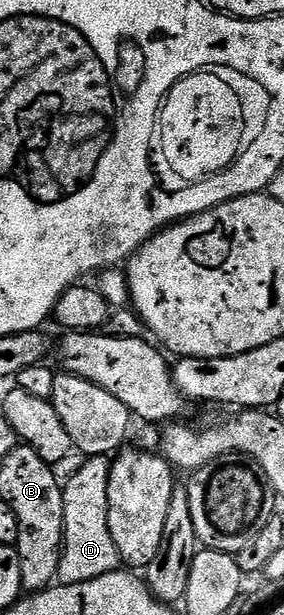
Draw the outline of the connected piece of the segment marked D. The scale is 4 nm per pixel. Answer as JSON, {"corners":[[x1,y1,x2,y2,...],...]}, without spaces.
{"corners":[[88,456,84,465,63,485,65,523,63,554,59,560,58,580,64,585,85,583,120,568,117,543,109,535,109,475,111,461,106,456]]}

